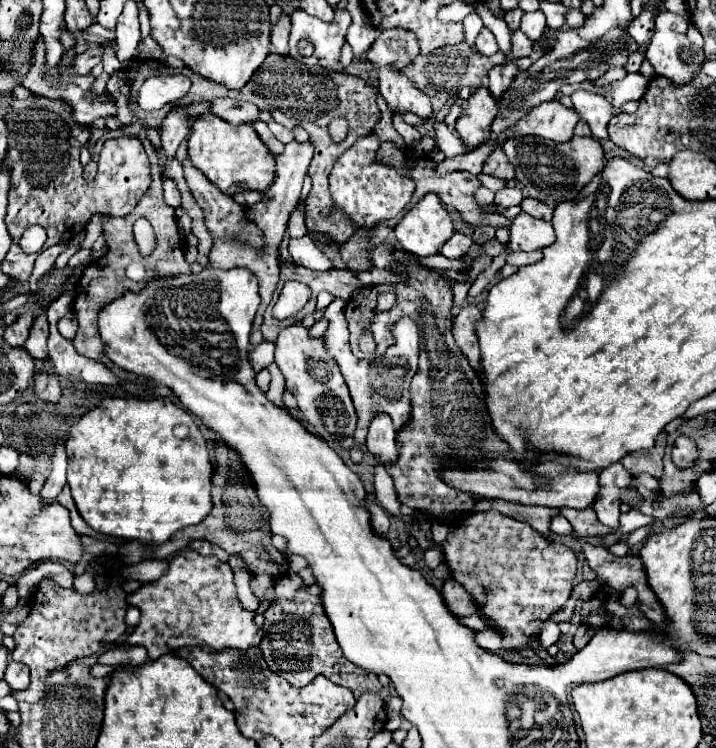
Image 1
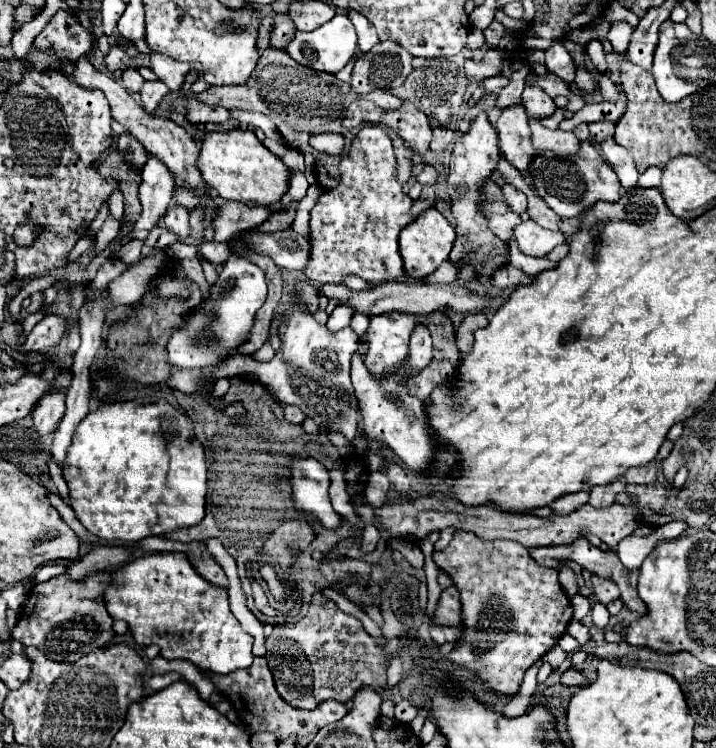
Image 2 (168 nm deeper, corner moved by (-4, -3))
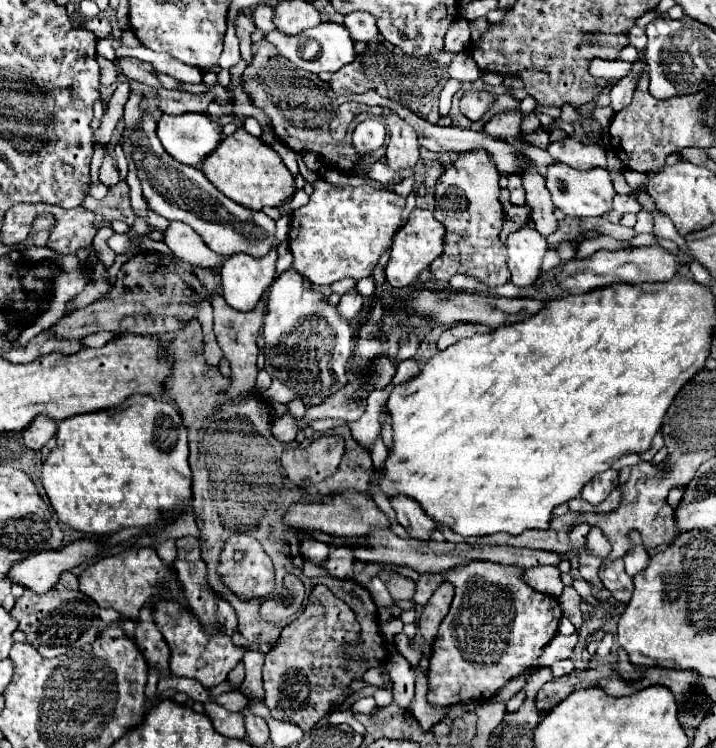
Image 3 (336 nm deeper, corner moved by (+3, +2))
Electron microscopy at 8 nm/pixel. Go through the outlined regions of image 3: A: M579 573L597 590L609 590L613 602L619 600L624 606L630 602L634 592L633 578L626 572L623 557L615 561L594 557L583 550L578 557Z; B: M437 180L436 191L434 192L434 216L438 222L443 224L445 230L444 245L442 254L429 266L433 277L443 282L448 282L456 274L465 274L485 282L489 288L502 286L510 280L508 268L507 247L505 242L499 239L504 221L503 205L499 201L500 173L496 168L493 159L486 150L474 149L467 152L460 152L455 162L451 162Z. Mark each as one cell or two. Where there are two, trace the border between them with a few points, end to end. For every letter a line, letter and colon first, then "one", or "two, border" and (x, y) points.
A: two, border (604, 560), (598, 570), (598, 577), (606, 588)
B: one

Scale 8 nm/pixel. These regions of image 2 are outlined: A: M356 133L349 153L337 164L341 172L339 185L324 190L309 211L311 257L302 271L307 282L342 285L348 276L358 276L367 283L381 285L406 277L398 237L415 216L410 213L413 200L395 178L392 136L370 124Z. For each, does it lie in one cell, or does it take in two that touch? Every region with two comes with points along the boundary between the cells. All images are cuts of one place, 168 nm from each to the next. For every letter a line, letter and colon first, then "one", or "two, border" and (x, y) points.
A: one

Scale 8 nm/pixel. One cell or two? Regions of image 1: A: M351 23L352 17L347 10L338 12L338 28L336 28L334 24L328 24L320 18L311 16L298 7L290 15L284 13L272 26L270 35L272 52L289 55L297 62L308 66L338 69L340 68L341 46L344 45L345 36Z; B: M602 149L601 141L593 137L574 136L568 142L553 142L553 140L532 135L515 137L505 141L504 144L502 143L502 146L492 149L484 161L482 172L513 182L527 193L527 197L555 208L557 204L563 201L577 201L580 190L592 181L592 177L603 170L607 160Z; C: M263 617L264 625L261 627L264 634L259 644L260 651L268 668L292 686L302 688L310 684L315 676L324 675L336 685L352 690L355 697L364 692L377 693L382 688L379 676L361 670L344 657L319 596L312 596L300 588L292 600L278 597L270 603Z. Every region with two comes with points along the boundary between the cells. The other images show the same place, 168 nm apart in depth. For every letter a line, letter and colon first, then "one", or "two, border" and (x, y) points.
A: two, border (289, 15), (288, 35), (289, 54)
B: two, border (498, 147), (504, 152), (512, 166), (514, 171), (513, 181)
C: one

